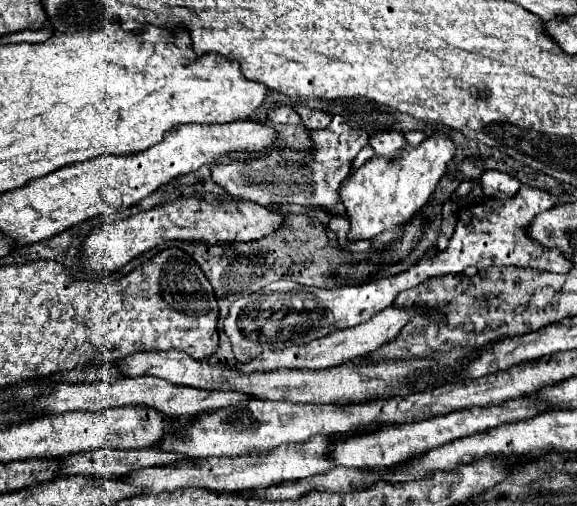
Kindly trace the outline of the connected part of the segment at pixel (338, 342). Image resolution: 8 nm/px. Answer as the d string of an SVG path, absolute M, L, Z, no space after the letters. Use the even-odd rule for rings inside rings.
M388 306L386 310L382 310L380 314L376 314L374 318L370 318L364 324L352 326L348 330L338 330L336 334L312 340L304 346L290 346L290 348L284 348L284 350L264 350L258 358L252 358L250 362L240 364L240 368L234 368L234 370L238 370L240 374L250 374L250 372L272 372L272 370L278 370L278 368L326 370L326 368L332 368L332 366L340 366L342 362L362 358L362 356L370 354L372 350L378 350L380 346L384 346L392 338L396 338L396 334L402 330L402 326L408 322L410 316L412 316L412 306L410 308Z

